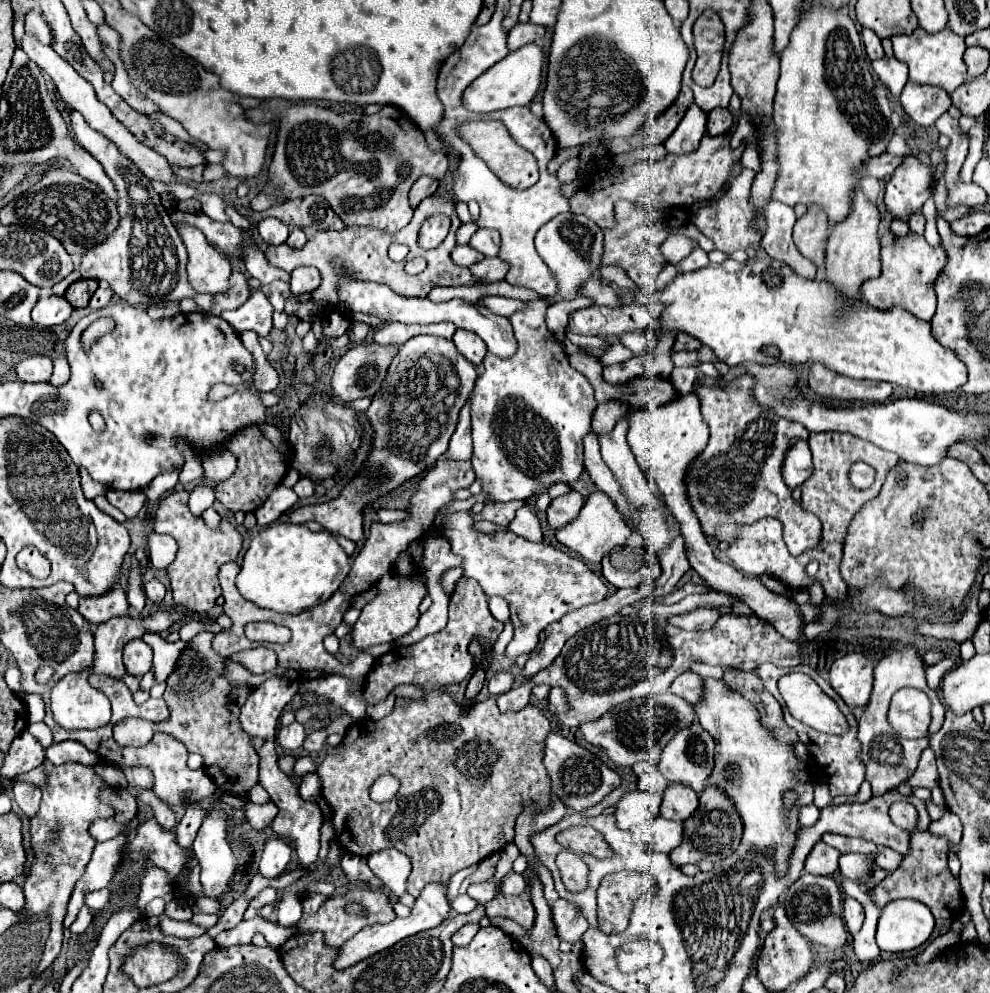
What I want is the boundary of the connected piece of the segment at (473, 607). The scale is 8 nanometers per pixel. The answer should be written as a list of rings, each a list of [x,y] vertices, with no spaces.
[[[462,576],[450,597],[448,625],[444,627],[444,631],[438,631],[436,635],[428,635],[410,647],[394,647],[384,657],[378,657],[374,661],[366,679],[368,683],[364,685],[366,703],[376,703],[384,699],[388,691],[404,683],[416,685],[422,689],[438,689],[452,683],[460,683],[474,671],[474,659],[466,651],[468,643],[478,637],[486,641],[486,647],[492,647],[500,631],[502,631],[502,623],[496,621],[488,611],[488,597],[484,597],[484,591],[480,591],[474,579]]]

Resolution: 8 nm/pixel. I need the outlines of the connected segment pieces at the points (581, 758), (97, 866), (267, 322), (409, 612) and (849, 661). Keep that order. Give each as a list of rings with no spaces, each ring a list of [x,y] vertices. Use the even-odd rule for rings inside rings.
[[[550,733],[546,739],[544,765],[552,779],[552,793],[572,811],[584,811],[598,805],[614,787],[620,785],[620,775],[616,771],[608,769],[600,759],[596,759],[596,755],[558,733]]]
[[[124,831],[116,839],[96,845],[90,863],[86,865],[84,875],[78,879],[78,883],[70,895],[68,913],[64,919],[66,929],[72,925],[80,907],[84,905],[86,893],[96,891],[96,889],[104,889],[104,887],[108,887],[108,883],[112,883],[112,875],[116,875],[116,867],[120,863],[124,863],[124,843],[128,843],[128,839],[130,839],[130,833]]]
[[[254,291],[252,297],[234,311],[224,311],[220,317],[226,319],[236,331],[256,331],[258,335],[266,337],[272,329],[272,313],[274,307],[266,299],[262,291]]]
[[[396,573],[382,575],[380,581],[376,583],[376,589],[378,589],[378,595],[370,603],[364,605],[356,625],[352,629],[352,643],[360,651],[370,645],[376,645],[376,643],[396,641],[410,629],[414,629],[418,623],[418,617],[420,617],[418,605],[428,595],[426,585],[420,583],[416,575],[396,575]]]
[[[848,653],[834,661],[830,685],[850,707],[864,707],[872,691],[872,661],[862,653]]]

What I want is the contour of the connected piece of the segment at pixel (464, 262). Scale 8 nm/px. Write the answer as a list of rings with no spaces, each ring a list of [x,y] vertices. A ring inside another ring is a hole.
[[[456,245],[452,251],[452,261],[460,267],[472,267],[472,265],[480,263],[480,259],[484,259],[484,255],[480,255],[470,245]]]

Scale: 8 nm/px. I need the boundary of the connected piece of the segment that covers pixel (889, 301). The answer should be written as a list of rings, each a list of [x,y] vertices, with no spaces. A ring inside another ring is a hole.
[[[886,231],[882,235],[882,275],[880,279],[868,279],[860,287],[860,295],[866,303],[878,309],[890,309],[894,305],[904,307],[918,319],[930,321],[936,311],[936,293],[934,281],[942,267],[946,265],[946,251],[942,245],[932,247],[922,235],[892,235]]]

